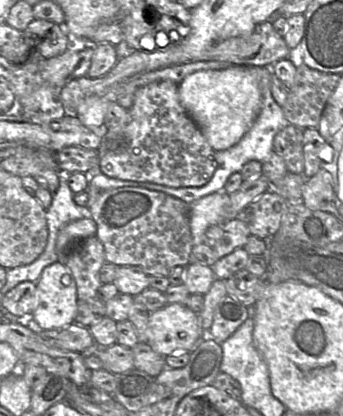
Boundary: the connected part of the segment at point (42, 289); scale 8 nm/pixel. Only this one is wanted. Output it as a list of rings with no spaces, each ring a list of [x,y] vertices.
[[[56,262],[46,267],[36,283],[33,318],[41,329],[67,327],[78,313],[77,287],[71,270]]]

